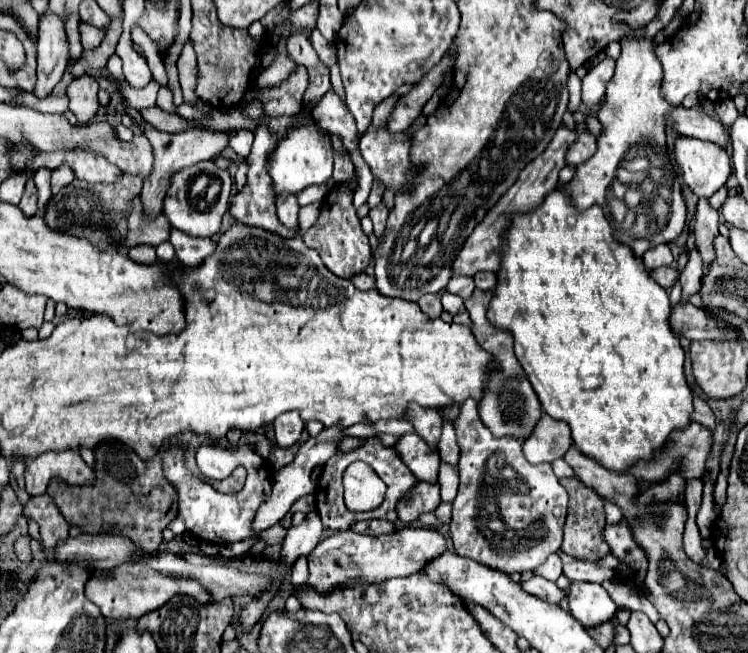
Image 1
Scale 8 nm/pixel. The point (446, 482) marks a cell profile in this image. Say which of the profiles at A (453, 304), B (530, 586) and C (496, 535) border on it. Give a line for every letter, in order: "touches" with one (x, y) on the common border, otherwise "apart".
A: apart
B: apart
C: touches (458, 483)

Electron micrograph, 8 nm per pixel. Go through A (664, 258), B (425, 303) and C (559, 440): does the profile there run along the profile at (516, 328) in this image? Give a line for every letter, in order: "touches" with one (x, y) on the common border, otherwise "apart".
A: touches (644, 265)
B: apart
C: touches (561, 420)

